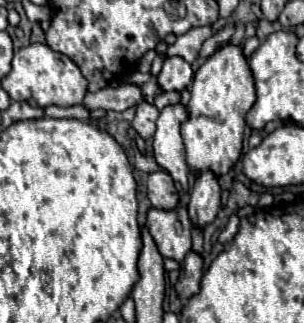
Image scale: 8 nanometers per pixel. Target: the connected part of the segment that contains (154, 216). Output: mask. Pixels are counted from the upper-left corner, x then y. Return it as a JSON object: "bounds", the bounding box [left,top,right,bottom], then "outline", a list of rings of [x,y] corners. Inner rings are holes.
{"bounds":[144,207,192,261],"outline":[[[150,207],[146,211],[146,223],[144,225],[148,227],[152,239],[156,241],[162,257],[182,261],[184,255],[190,251],[192,225],[188,219],[188,211],[184,207],[176,207],[170,211]],[[178,225],[180,225],[180,229],[178,229]]]}

